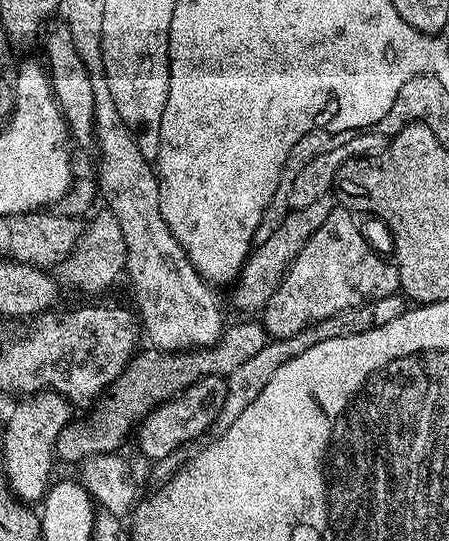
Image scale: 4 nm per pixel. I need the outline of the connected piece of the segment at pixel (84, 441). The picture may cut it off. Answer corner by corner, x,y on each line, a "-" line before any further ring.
261,322
234,323
225,328
217,343
193,351
163,352
155,347
141,348
130,359
125,369
106,387
97,403
91,408
92,418
72,421
60,428
55,456
68,463
79,464
95,454
119,452
130,431
133,432
143,419
163,403
188,389
193,383
213,375
229,377
244,361
249,361
268,341

